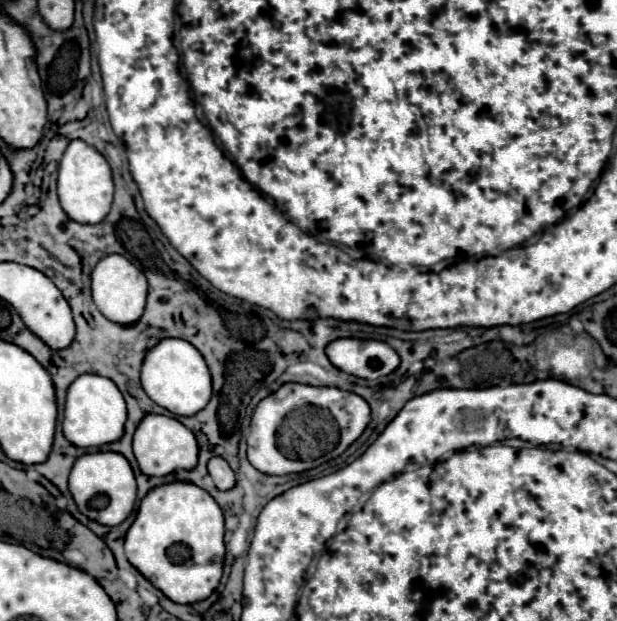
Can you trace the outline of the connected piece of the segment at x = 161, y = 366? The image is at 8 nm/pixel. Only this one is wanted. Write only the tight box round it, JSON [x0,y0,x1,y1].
[141,339,213,417]

